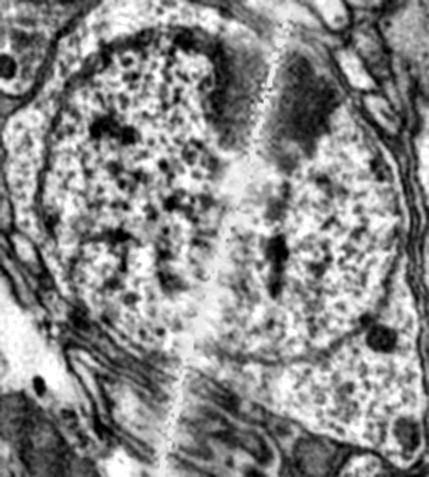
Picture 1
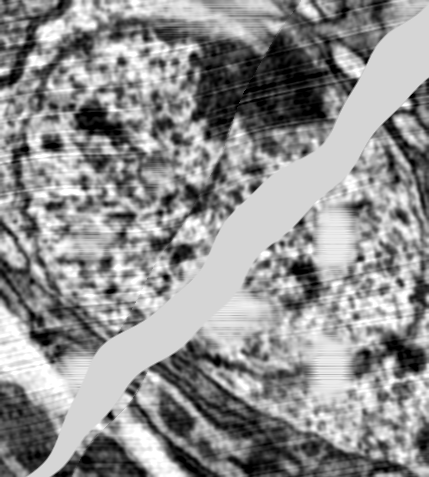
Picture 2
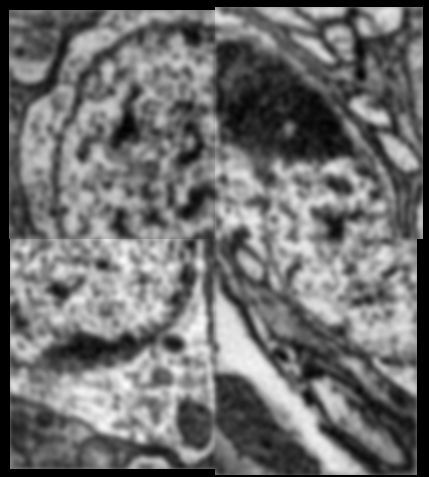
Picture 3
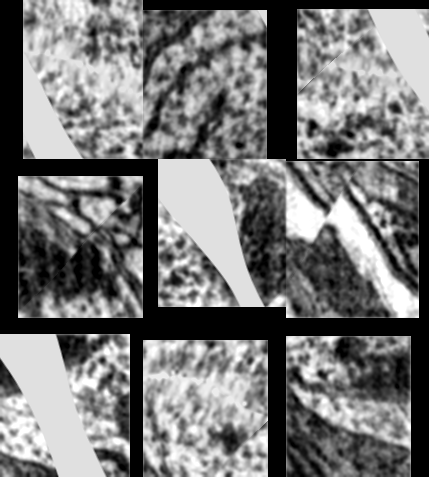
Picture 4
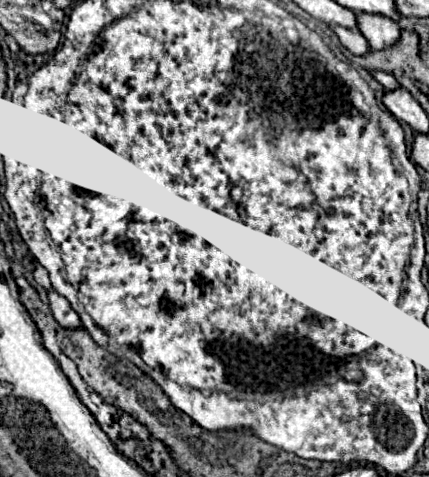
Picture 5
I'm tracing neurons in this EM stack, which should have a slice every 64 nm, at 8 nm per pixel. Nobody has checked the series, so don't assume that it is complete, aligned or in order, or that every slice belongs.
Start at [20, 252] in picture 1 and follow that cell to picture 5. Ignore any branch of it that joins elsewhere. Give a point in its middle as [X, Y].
[62, 310]

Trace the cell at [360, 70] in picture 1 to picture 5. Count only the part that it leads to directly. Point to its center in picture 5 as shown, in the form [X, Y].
[400, 103]

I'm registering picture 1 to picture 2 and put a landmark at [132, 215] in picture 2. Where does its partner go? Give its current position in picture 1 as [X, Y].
[144, 220]

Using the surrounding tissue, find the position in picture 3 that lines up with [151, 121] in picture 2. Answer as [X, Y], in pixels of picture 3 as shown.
[174, 123]

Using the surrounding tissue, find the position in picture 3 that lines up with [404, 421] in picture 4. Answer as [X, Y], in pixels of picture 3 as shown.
[79, 392]

